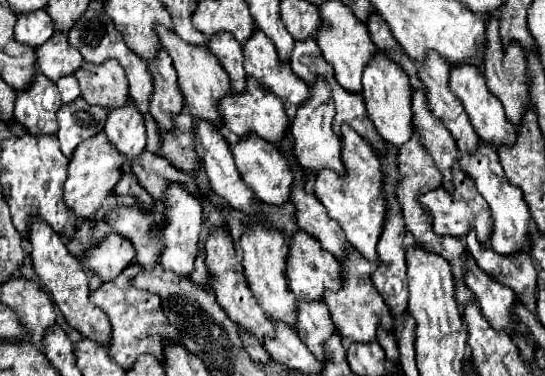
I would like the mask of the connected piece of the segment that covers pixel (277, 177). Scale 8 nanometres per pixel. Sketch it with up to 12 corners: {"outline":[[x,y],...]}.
{"outline":[[248,133],[232,145],[260,201],[288,201],[294,177],[274,143]]}

